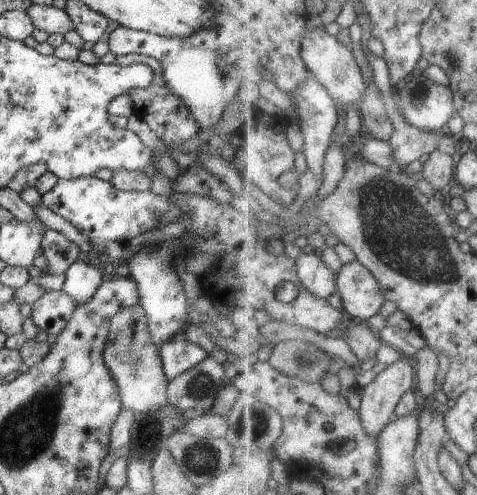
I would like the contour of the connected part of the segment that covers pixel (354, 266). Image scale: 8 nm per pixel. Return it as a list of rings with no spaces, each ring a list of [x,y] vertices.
[[[358,259],[345,264],[341,270],[339,294],[347,314],[356,321],[365,322],[372,318],[387,302],[376,275]]]

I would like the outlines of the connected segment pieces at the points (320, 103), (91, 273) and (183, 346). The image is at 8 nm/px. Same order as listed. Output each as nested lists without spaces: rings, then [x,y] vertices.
[[[314,77],[310,82],[303,84],[303,88],[297,92],[296,102],[301,112],[300,121],[306,141],[304,154],[309,165],[309,171],[311,174],[323,176],[324,180],[327,154],[332,146],[332,134],[334,134],[334,128],[339,121],[335,96],[327,86],[318,82],[318,79]]]
[[[74,261],[63,274],[64,286],[61,288],[66,295],[75,300],[75,304],[87,301],[101,285],[103,271],[84,261]]]
[[[183,336],[166,341],[159,348],[159,355],[168,380],[176,378],[208,357],[203,348],[187,341]]]

